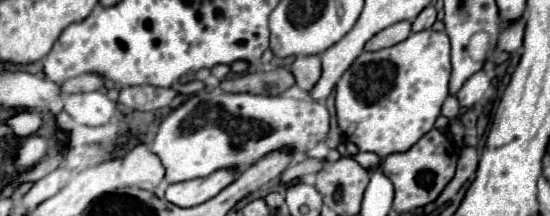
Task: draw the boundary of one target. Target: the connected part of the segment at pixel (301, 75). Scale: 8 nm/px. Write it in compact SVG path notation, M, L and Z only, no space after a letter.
M305 55L305 57L297 57L291 65L291 71L295 75L297 85L303 91L313 89L313 85L317 83L319 75L321 75L321 57L319 55Z

